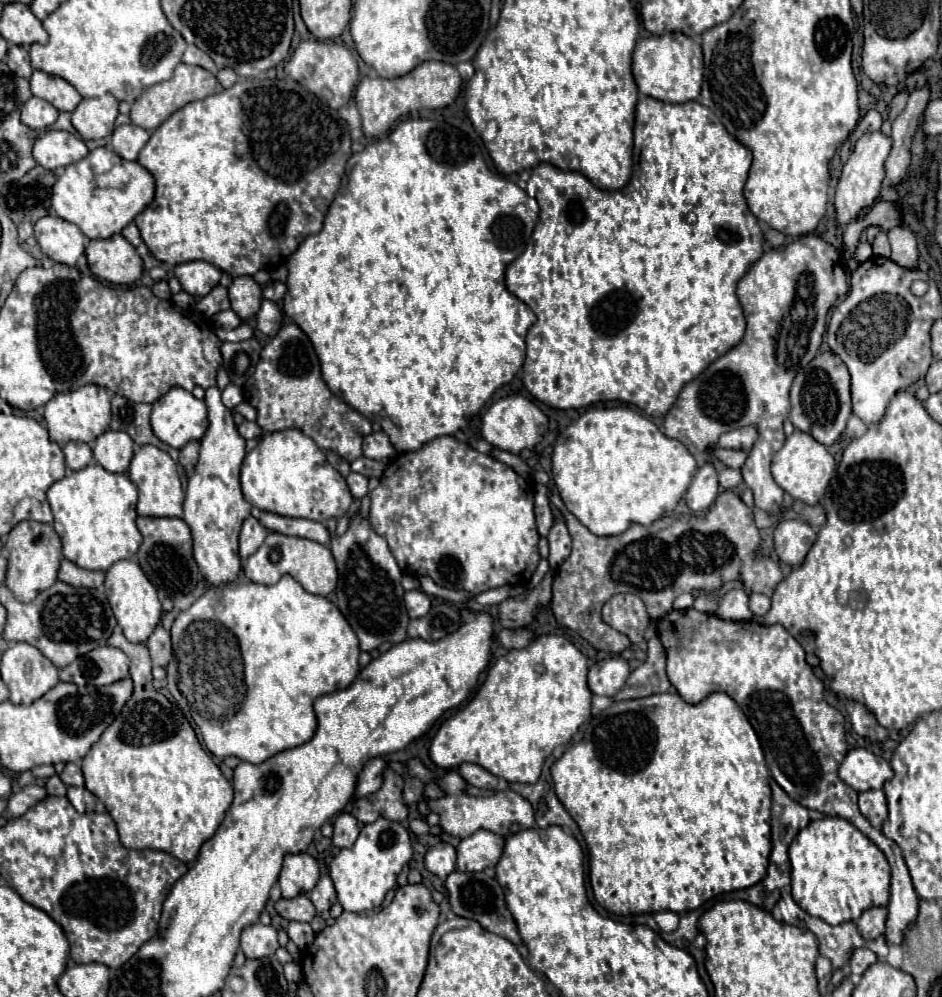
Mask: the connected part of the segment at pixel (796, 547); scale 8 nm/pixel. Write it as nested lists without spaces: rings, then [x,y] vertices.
[[[786,519],[774,531],[774,549],[782,563],[800,565],[816,541],[816,531],[802,519]]]

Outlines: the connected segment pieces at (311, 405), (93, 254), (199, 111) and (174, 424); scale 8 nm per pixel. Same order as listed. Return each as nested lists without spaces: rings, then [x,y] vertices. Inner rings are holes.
[[[286,323],[262,349],[252,375],[252,385],[256,391],[248,403],[256,409],[256,423],[262,431],[298,429],[312,437],[320,449],[332,449],[346,461],[354,461],[362,455],[362,439],[372,433],[372,425],[362,413],[344,405],[344,401],[336,399],[336,395],[328,389],[322,379],[314,347],[298,325]]]
[[[120,235],[108,239],[94,239],[86,247],[90,271],[116,285],[136,283],[142,275],[142,259],[136,249]]]
[[[240,79],[234,87],[224,89],[222,93],[214,93],[206,99],[192,101],[192,103],[184,105],[182,109],[172,113],[152,133],[152,137],[148,139],[148,143],[142,147],[142,151],[138,155],[138,163],[154,175],[156,195],[154,195],[152,203],[148,203],[146,209],[136,215],[134,223],[138,225],[142,241],[148,245],[150,253],[166,265],[178,265],[178,263],[184,263],[184,261],[202,259],[202,261],[208,261],[208,263],[216,265],[218,269],[230,273],[232,277],[254,275],[258,269],[270,271],[270,269],[278,267],[280,263],[284,263],[298,249],[300,241],[304,241],[308,235],[316,235],[322,229],[324,215],[328,211],[328,205],[332,203],[332,197],[336,195],[336,191],[340,187],[340,179],[344,175],[344,167],[346,167],[346,161],[348,161],[350,155],[352,155],[350,133],[348,133],[346,121],[338,115],[336,109],[322,103],[314,93],[304,89],[300,83],[296,83],[294,79],[280,79],[280,81],[278,79],[276,81],[270,81],[270,79],[262,79],[262,81]]]
[[[172,387],[166,395],[162,395],[154,405],[152,405],[152,429],[156,437],[176,449],[184,447],[190,441],[200,441],[202,435],[208,429],[208,409],[206,403],[196,399],[190,391]]]

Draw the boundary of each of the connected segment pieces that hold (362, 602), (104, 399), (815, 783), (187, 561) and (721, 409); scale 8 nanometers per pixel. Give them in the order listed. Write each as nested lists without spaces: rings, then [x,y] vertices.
[[[356,515],[348,531],[330,541],[330,549],[338,563],[338,585],[336,585],[336,607],[352,625],[360,639],[362,651],[372,651],[380,643],[400,643],[406,639],[406,627],[410,617],[400,617],[404,589],[400,587],[402,571],[392,557],[388,543],[372,531],[368,519]]]
[[[88,383],[76,391],[70,393],[58,393],[54,395],[46,407],[44,407],[44,419],[48,423],[48,433],[52,441],[58,445],[64,445],[68,441],[94,441],[100,433],[108,429],[110,423],[110,393],[106,387]]]
[[[684,609],[684,611],[670,611],[662,619],[656,621],[658,637],[666,649],[668,655],[668,679],[676,687],[678,695],[686,703],[700,703],[706,695],[714,691],[728,693],[744,711],[748,721],[752,723],[760,745],[764,749],[766,763],[772,771],[774,781],[794,799],[800,801],[800,805],[808,805],[808,809],[816,809],[824,815],[842,817],[856,825],[866,837],[870,837],[886,855],[890,869],[892,869],[892,881],[890,881],[890,903],[888,903],[888,917],[886,917],[886,933],[884,939],[888,945],[902,945],[906,929],[916,921],[918,917],[918,895],[912,887],[912,879],[908,875],[908,869],[904,865],[904,857],[900,847],[884,837],[880,831],[876,831],[858,811],[858,793],[850,789],[844,781],[838,777],[838,765],[844,759],[848,747],[846,747],[846,731],[844,731],[844,717],[838,709],[826,703],[824,699],[824,685],[814,675],[812,667],[804,659],[804,649],[800,643],[782,627],[782,625],[760,625],[758,621],[726,621],[720,619],[714,613],[700,613],[696,609]]]
[[[138,517],[136,525],[144,537],[136,559],[152,585],[156,585],[160,597],[174,599],[178,593],[192,591],[200,581],[200,571],[192,559],[192,535],[188,525],[178,517]]]
[[[804,235],[790,241],[782,249],[766,249],[762,257],[756,263],[752,263],[746,275],[738,281],[736,295],[746,315],[746,333],[742,341],[728,353],[718,357],[712,365],[708,365],[708,369],[702,375],[684,385],[674,403],[674,409],[670,409],[664,419],[664,435],[678,439],[690,453],[710,451],[712,445],[718,443],[718,437],[726,431],[744,425],[758,425],[758,441],[754,443],[750,457],[742,465],[742,477],[754,493],[754,505],[758,509],[764,509],[768,515],[778,515],[784,499],[784,489],[770,475],[770,463],[774,453],[780,451],[786,441],[782,423],[790,413],[788,391],[792,379],[818,353],[822,333],[826,329],[828,309],[836,303],[838,297],[844,297],[846,293],[848,277],[844,273],[842,253],[834,245],[826,243],[822,237]]]

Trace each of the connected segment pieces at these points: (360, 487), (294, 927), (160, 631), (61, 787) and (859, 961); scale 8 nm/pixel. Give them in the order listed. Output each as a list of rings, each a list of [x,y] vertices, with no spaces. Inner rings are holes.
[[[350,473],[346,477],[346,481],[348,481],[348,487],[356,499],[362,499],[368,493],[368,477],[364,477],[360,473]]]
[[[290,921],[290,925],[288,925],[288,937],[298,945],[298,949],[300,951],[304,951],[304,949],[308,949],[310,945],[312,945],[312,941],[314,941],[314,937],[316,937],[316,933],[312,931],[312,927],[310,927],[310,923],[298,923],[298,921]]]
[[[158,625],[154,629],[154,633],[148,639],[148,649],[150,649],[150,657],[152,657],[152,665],[160,665],[166,667],[168,661],[172,659],[172,645],[170,645],[170,633]]]
[[[52,775],[52,777],[46,781],[46,791],[48,791],[48,795],[64,797],[64,795],[66,795],[66,785],[62,783],[62,779],[60,779],[58,775]]]
[[[856,949],[856,953],[852,955],[852,959],[850,959],[850,973],[852,973],[852,977],[854,979],[858,979],[858,977],[862,977],[862,973],[870,967],[870,965],[874,965],[878,959],[876,959],[876,955],[870,951],[870,949]]]

